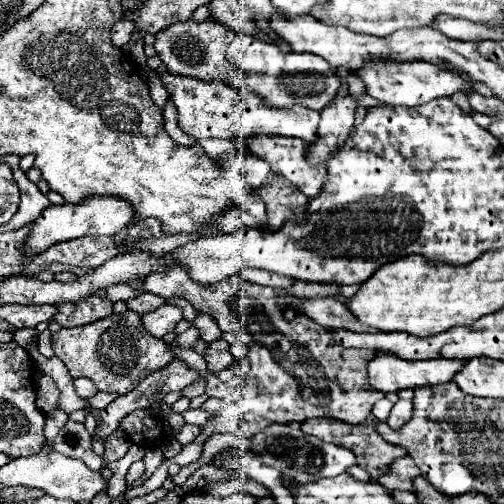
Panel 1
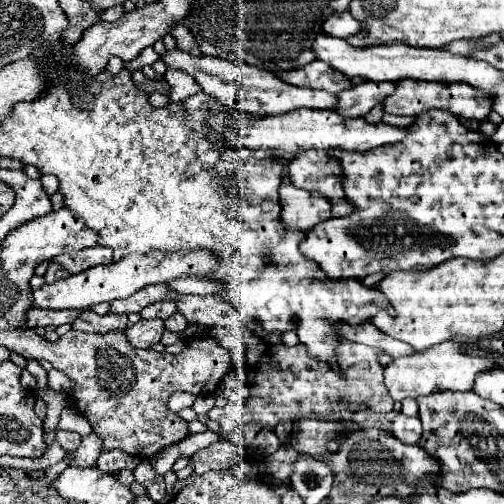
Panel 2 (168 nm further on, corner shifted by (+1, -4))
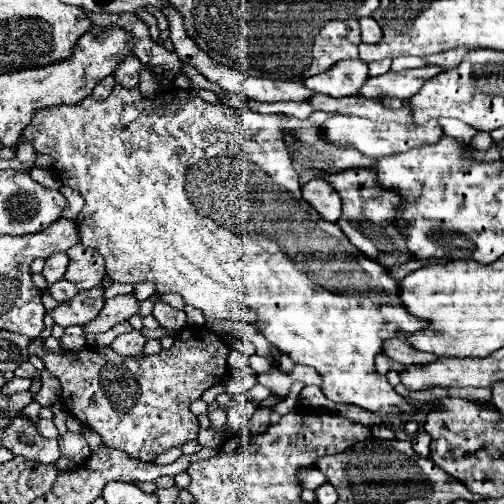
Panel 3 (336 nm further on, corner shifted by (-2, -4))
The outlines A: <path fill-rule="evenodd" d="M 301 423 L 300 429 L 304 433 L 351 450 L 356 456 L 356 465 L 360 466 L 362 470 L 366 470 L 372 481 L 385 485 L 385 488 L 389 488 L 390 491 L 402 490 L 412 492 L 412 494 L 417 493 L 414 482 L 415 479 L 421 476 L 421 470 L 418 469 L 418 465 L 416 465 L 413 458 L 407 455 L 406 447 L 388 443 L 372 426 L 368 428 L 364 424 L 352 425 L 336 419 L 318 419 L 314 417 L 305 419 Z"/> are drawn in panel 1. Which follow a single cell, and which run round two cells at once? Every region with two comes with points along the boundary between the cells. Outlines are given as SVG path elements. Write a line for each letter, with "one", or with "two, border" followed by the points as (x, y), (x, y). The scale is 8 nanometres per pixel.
A: two, border (407, 455), (397, 458), (389, 466), (387, 472), (376, 480)

